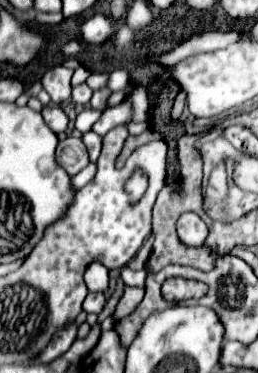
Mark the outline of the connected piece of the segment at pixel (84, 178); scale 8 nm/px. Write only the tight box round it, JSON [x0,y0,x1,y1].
[72,163,96,191]

